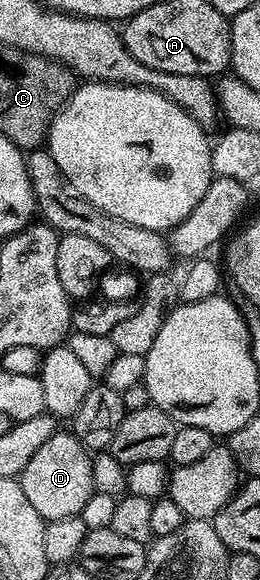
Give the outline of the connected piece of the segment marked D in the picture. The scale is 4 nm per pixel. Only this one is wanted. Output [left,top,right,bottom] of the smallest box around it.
[20,433,95,521]

